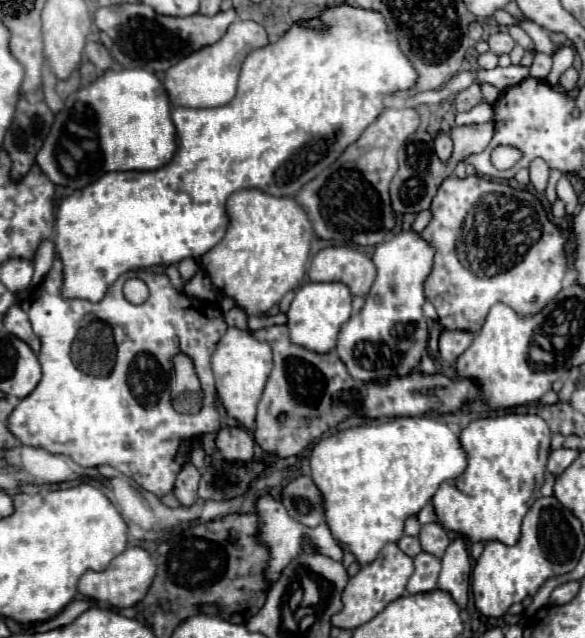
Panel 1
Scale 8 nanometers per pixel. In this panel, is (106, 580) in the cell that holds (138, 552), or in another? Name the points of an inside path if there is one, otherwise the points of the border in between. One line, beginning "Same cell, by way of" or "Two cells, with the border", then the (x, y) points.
Same cell, by way of (123, 570)

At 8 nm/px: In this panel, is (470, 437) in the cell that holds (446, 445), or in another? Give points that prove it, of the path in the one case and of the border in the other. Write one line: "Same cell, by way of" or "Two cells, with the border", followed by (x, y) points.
Two cells, with the border (431, 502), (434, 493), (440, 488), (442, 483), (461, 477), (462, 473), (466, 470), (467, 457), (460, 445), (458, 433)

